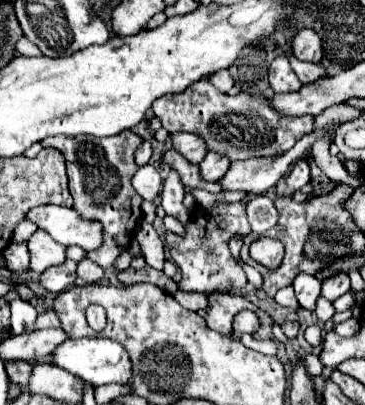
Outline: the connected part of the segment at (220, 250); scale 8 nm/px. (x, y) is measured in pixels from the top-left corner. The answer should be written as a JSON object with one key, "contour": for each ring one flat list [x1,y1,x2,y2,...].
{"contour":[[217,203,211,209,205,209,201,205,193,207,193,221,185,225,185,235,175,235,171,231,165,233,165,243,169,247,171,259,181,269,181,291,195,291,195,293,233,293,235,289,243,289,247,285,245,271,235,261,235,257,229,251,229,241,233,237,245,237,251,233,251,225,247,221,245,203]]}

